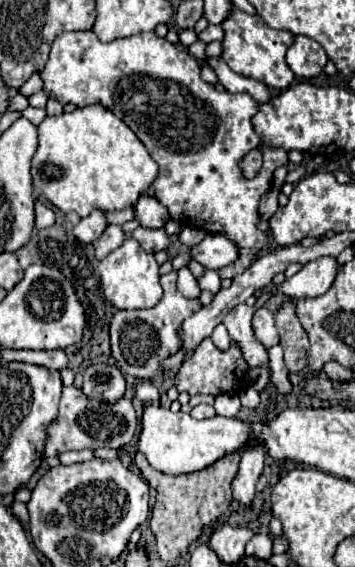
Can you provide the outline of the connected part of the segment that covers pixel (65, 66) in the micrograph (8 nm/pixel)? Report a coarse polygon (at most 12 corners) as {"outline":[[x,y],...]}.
{"outline":[[64,32],[44,92],[102,104],[160,166],[170,218],[238,244],[266,246],[250,94],[206,84],[156,32]]}

